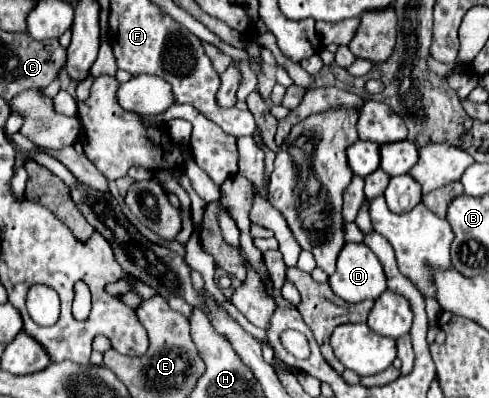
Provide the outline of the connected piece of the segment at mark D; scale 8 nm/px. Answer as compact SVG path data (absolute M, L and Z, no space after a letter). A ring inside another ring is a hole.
M347 242L343 246L343 250L337 258L337 270L335 270L335 274L329 276L329 284L331 284L333 292L347 302L363 302L367 298L377 300L377 296L381 296L381 292L387 290L383 266L377 260L377 256L365 244L353 244L353 242Z

